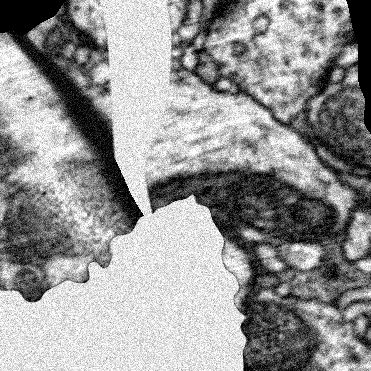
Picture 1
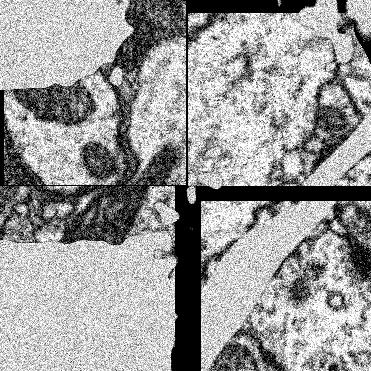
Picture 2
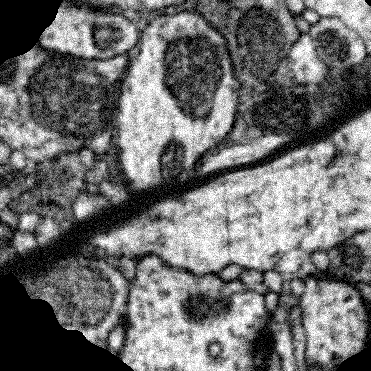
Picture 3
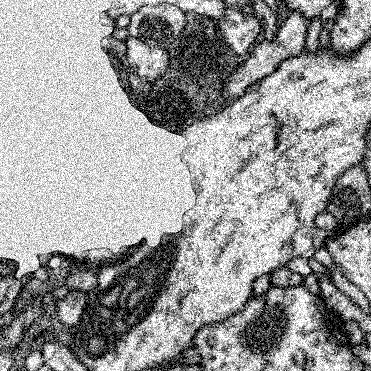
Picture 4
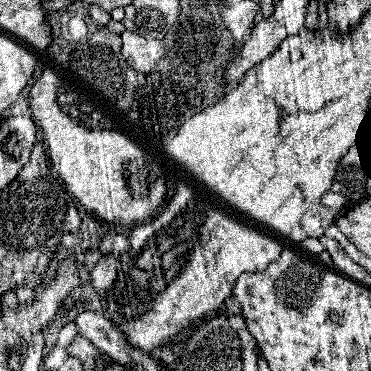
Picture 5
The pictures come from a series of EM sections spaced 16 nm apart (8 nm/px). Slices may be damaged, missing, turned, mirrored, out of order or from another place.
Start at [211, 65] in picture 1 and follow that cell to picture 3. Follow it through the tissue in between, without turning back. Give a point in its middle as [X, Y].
[253, 280]

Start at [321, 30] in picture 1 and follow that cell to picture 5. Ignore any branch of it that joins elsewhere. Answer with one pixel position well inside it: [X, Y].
[315, 366]

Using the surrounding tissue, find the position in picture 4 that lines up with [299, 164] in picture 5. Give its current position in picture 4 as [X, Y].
[296, 180]

